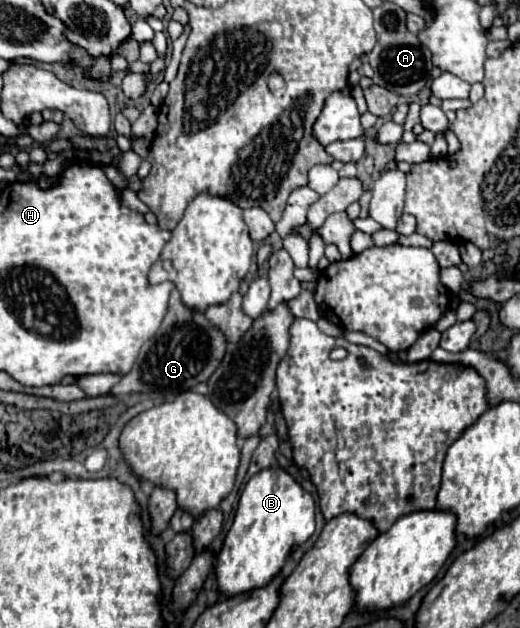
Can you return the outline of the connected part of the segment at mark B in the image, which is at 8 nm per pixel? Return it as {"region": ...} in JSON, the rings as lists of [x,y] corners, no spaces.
{"region":[[[280,467],[256,473],[244,487],[234,523],[216,559],[216,585],[224,595],[240,595],[268,585],[284,567],[294,547],[314,533],[314,497]]]}

